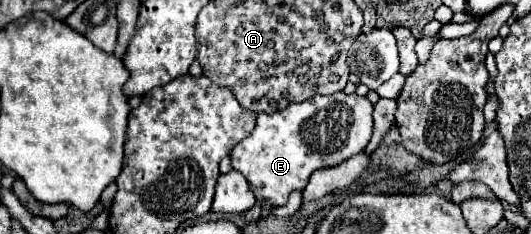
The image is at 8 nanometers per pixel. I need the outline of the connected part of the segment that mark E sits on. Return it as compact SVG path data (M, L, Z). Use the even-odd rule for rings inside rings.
M343 91L333 93L333 95L317 95L317 97L311 97L301 103L291 103L285 109L271 113L271 115L259 113L257 125L251 131L251 135L245 137L241 143L237 143L235 149L231 151L233 169L237 169L239 173L245 175L257 201L269 199L273 205L285 205L291 191L305 189L309 175L315 169L339 165L341 161L361 153L367 147L371 133L373 133L371 113L373 113L373 105L369 103L367 97L359 97L357 93L347 95Z

